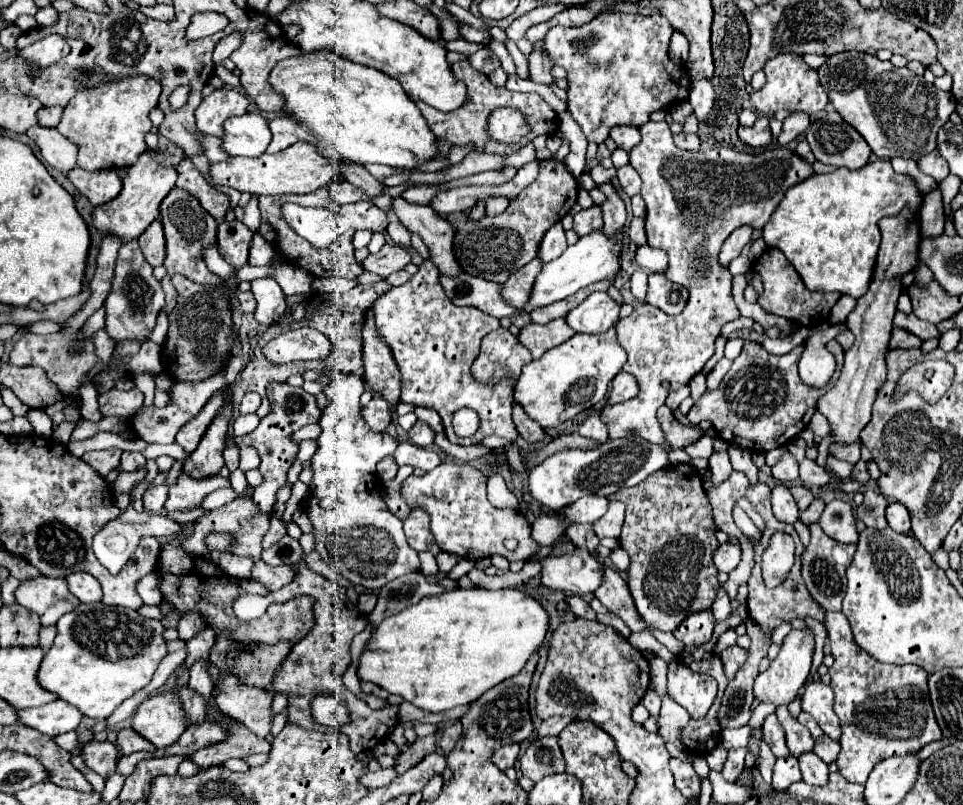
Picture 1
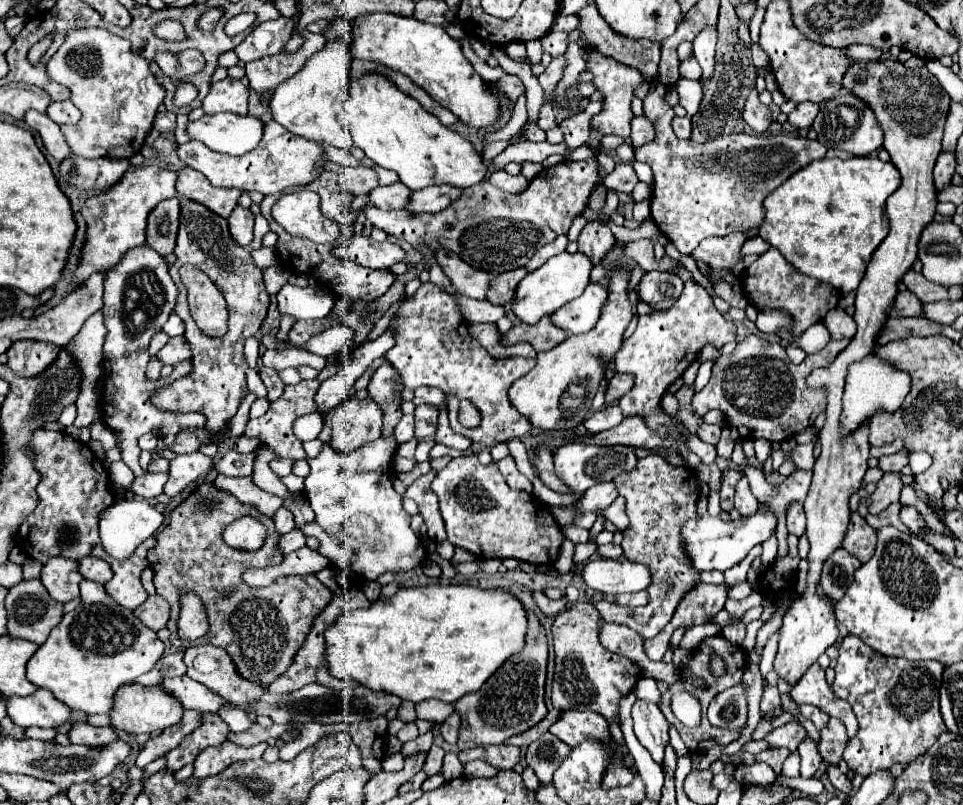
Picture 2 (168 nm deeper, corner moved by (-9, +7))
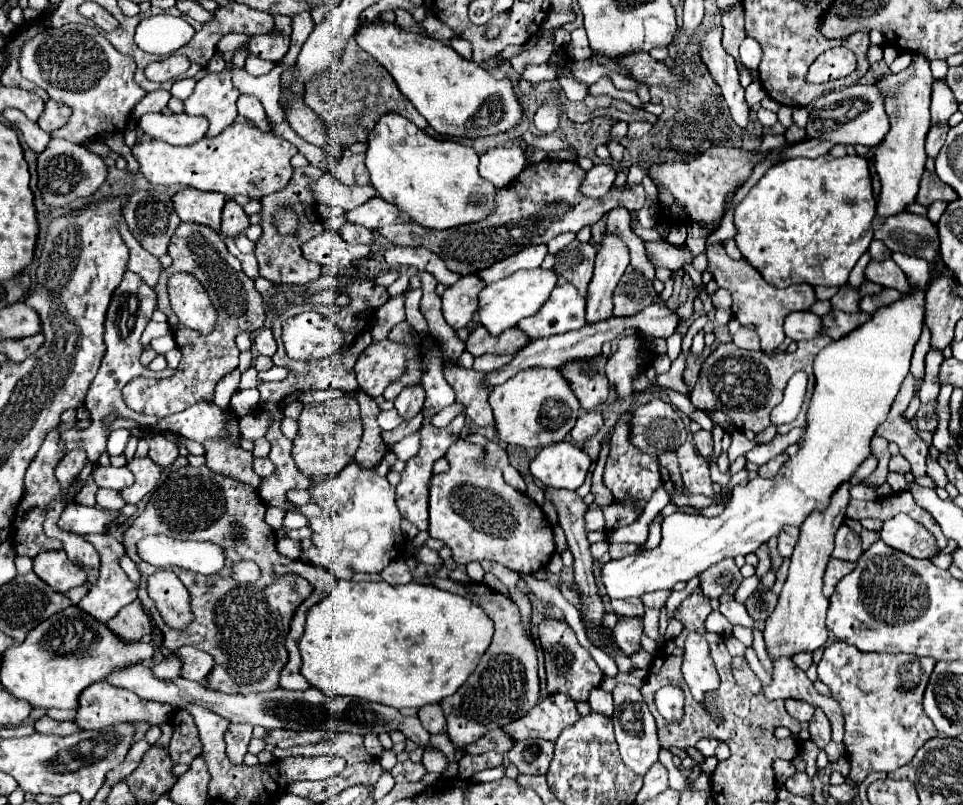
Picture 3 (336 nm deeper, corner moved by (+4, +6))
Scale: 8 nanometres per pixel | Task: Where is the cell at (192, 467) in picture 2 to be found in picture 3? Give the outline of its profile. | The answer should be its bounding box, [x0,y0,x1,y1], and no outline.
[120,458,162,504]

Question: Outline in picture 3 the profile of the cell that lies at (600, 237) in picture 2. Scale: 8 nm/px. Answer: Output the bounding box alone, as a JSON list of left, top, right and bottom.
[554,240,596,296]

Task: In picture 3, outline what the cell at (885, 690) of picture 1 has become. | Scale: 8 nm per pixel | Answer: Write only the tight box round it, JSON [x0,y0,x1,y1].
[818,642,938,784]

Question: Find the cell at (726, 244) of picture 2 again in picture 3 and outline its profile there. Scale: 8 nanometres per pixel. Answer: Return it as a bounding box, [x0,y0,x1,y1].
[646,242,694,270]

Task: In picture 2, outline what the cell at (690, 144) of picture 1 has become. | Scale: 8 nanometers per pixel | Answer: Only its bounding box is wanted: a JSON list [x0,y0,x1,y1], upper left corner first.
[673,115,691,139]

